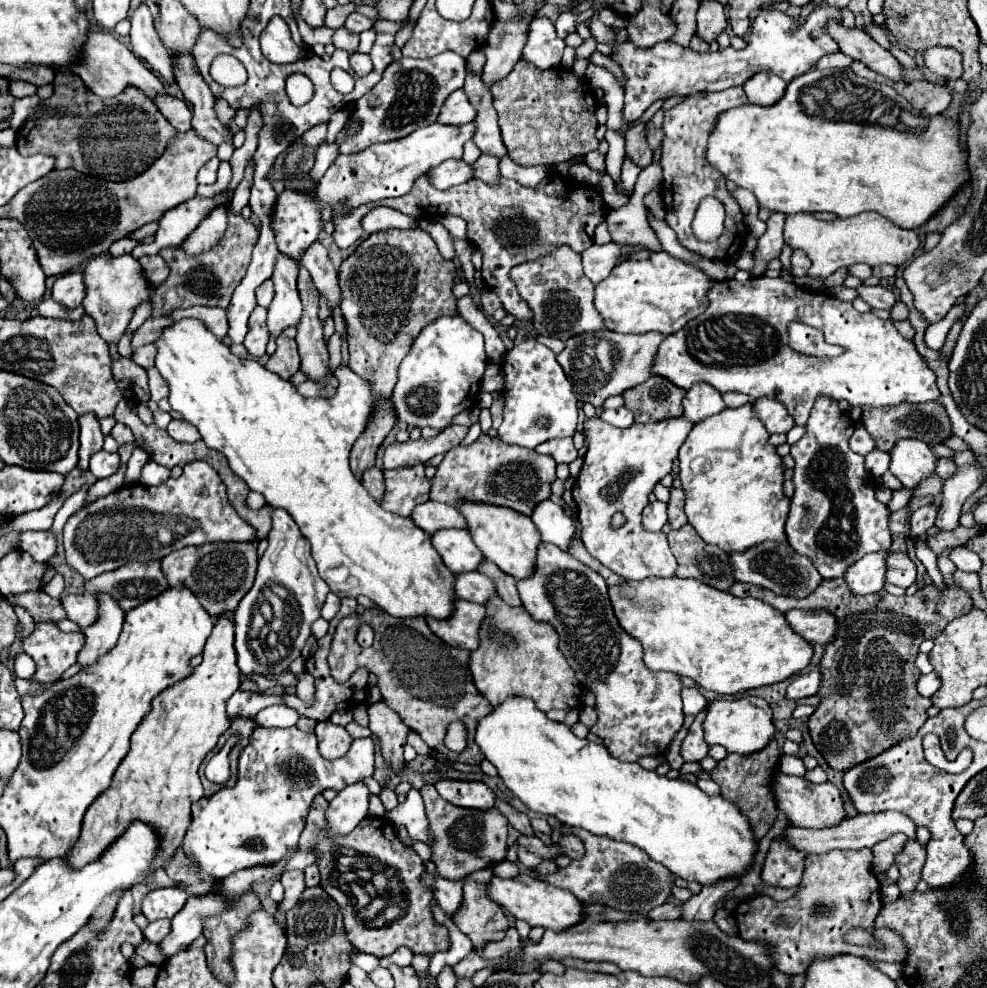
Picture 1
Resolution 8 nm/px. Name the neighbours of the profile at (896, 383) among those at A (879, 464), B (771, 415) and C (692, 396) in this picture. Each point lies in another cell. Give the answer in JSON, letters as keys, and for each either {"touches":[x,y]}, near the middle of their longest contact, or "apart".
{"A":"apart","B":{"touches":[781,403]},"C":{"touches":[707,383]}}

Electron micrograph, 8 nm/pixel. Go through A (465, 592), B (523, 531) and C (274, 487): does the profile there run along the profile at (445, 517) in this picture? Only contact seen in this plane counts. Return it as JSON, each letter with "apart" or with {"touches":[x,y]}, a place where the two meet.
{"A":"apart","B":{"touches":[463,516]},"C":{"touches":[419,527]}}

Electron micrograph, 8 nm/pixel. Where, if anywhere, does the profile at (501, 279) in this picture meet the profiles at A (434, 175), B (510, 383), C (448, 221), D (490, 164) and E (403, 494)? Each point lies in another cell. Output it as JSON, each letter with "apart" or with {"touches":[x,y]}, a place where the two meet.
{"A":{"touches":[448,187]},"B":"apart","C":{"touches":[457,215]},"D":{"touches":[486,181]},"E":"apart"}

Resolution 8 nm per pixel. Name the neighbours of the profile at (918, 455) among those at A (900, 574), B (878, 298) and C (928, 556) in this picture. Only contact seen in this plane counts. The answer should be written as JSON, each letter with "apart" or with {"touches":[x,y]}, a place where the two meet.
{"A":"apart","B":"apart","C":"apart"}

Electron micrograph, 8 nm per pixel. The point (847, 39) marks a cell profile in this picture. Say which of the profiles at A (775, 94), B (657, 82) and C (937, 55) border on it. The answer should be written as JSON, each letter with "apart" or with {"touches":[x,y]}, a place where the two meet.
{"A":"apart","B":{"touches":[829,36]},"C":"apart"}

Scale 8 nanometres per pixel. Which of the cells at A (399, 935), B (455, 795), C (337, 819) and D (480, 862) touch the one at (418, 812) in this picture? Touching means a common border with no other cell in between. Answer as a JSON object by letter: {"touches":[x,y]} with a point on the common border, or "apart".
{"A":{"touches":[390,821]},"B":"apart","C":"apart","D":{"touches":[427,818]}}

